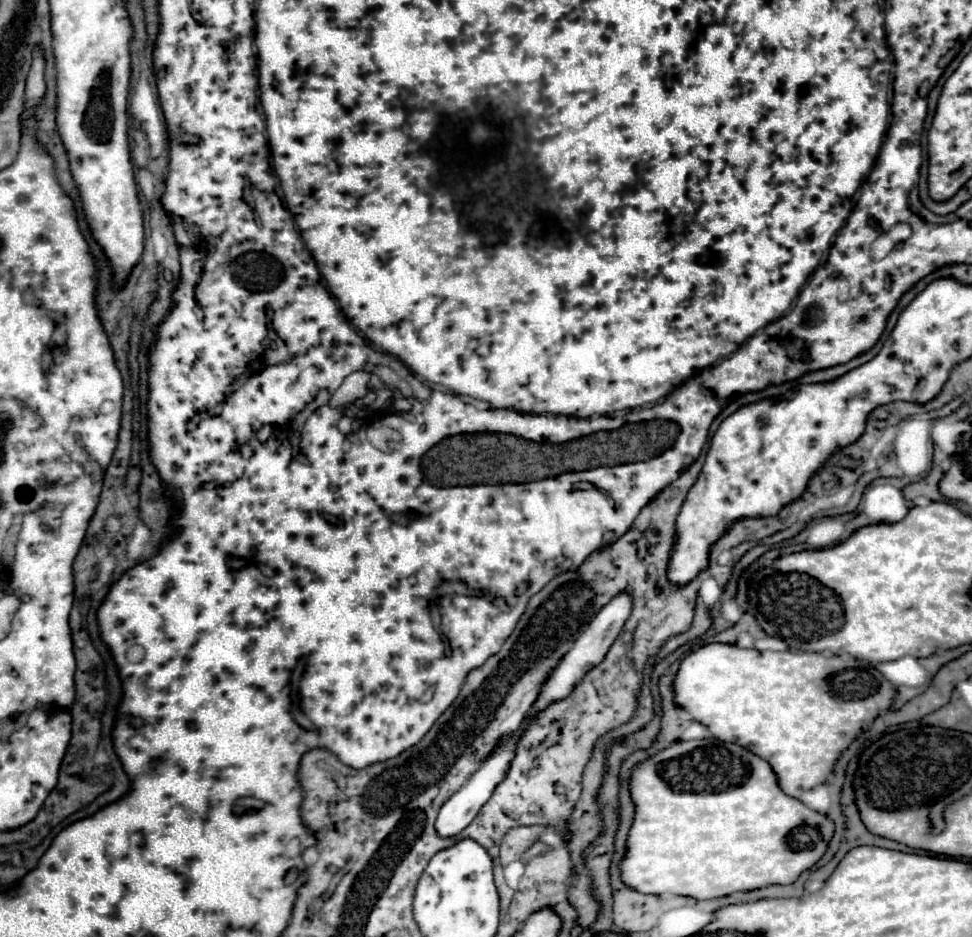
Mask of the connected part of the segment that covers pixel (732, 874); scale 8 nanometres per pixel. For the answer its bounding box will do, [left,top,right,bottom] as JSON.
[621,739,835,901]

